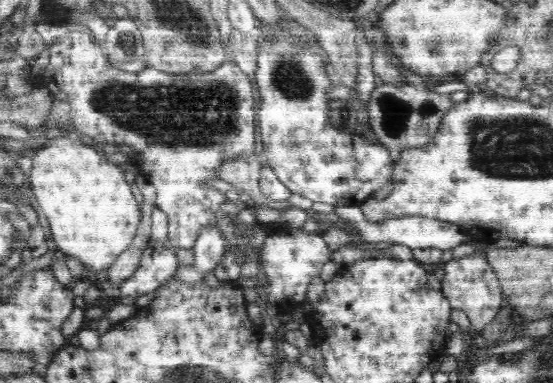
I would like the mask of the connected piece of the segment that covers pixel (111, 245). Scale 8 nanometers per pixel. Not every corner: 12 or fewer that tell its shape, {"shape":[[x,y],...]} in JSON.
{"shape":[[49,140],[29,186],[59,256],[96,274],[136,236],[124,166]]}

